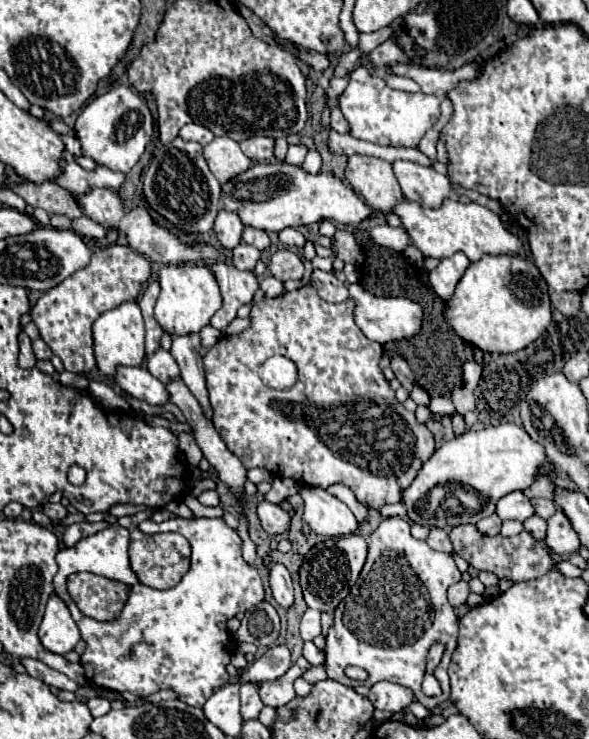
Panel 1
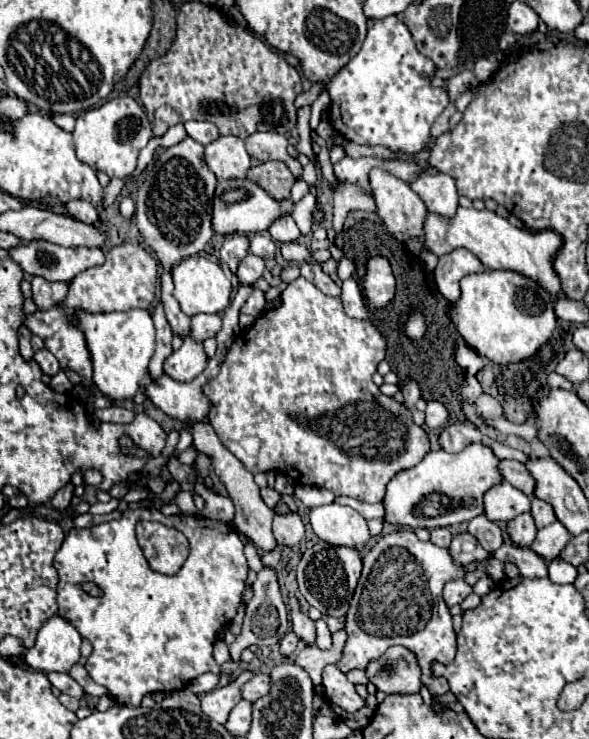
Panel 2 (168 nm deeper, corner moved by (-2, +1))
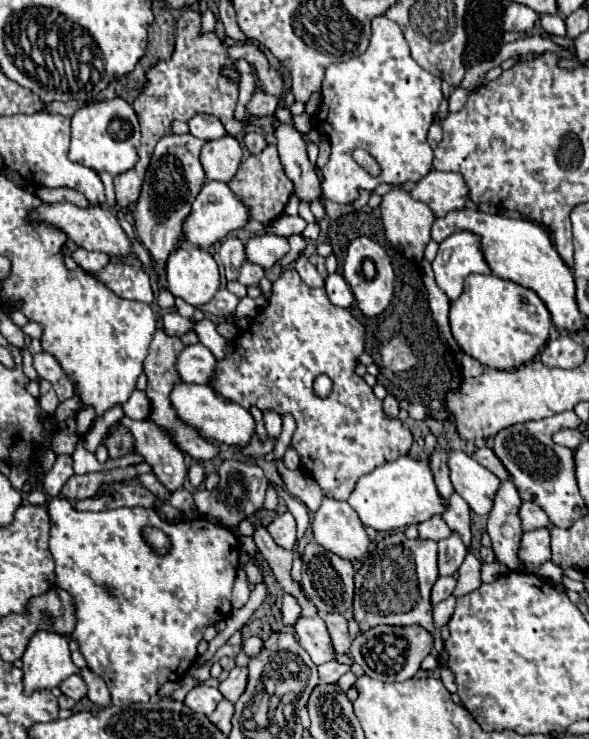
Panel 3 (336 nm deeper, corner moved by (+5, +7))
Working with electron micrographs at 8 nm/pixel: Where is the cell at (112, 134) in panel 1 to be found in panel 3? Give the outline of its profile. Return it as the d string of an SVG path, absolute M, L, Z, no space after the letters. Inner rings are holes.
M121 98L103 100L73 114L69 160L83 164L95 172L109 172L111 176L117 176L135 166L139 138L139 122L133 106Z

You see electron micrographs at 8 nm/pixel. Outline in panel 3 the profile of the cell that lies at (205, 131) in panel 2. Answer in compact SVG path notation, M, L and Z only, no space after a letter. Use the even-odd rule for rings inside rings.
M197 114L187 124L189 124L191 134L197 136L197 138L213 140L213 138L223 138L225 136L225 128L223 128L221 120L215 118L213 114Z

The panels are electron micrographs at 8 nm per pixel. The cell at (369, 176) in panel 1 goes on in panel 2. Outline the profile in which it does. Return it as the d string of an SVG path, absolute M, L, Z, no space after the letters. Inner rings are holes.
M372 168L368 172L368 180L370 180L370 188L372 188L372 198L376 202L376 212L382 218L382 222L386 224L388 232L400 242L404 242L410 236L416 236L416 238L424 240L422 224L424 224L426 206L420 200L420 196L416 192L412 192L412 188L404 180L396 178L394 174L390 174L382 168Z

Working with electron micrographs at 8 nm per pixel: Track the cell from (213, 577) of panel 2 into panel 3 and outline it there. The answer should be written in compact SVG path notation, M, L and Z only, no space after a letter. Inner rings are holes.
M51 498L47 502L47 512L51 518L51 540L49 540L49 548L53 552L55 558L55 584L59 588L65 588L67 592L71 592L73 596L73 604L75 604L75 616L77 616L77 628L73 632L73 640L79 642L79 650L83 652L83 656L87 658L87 666L105 680L105 684L109 686L111 698L115 706L129 706L129 704L137 704L137 702L149 702L149 698L153 694L157 694L159 686L163 686L169 680L181 680L191 662L197 658L197 644L203 638L203 632L207 626L213 626L217 620L223 620L229 612L231 612L231 590L233 590L233 582L235 582L235 572L237 572L237 562L239 562L239 540L235 538L235 534L219 524L213 524L205 518L193 518L193 520L181 520L177 524L165 522L159 518L159 514L153 508L115 508L115 510L101 510L101 512L79 512L73 508L73 504L67 498ZM151 526L163 530L169 540L171 540L171 548L167 550L167 554L157 554L147 540L143 538L143 528Z

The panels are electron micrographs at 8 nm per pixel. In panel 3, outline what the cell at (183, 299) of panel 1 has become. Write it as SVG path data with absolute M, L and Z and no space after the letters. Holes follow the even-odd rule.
M203 248L173 250L167 258L165 272L171 294L191 306L209 302L219 290L217 262Z

